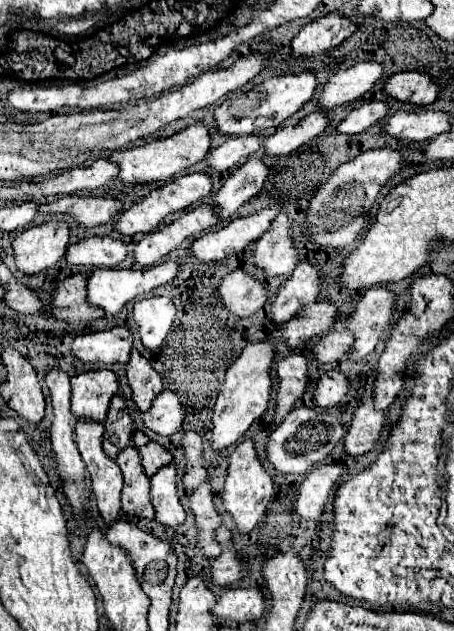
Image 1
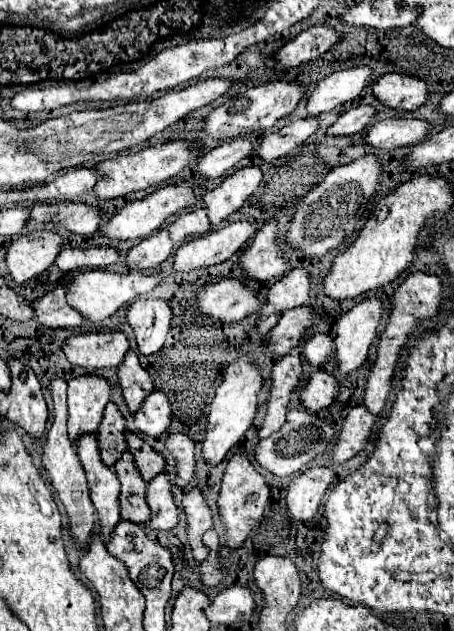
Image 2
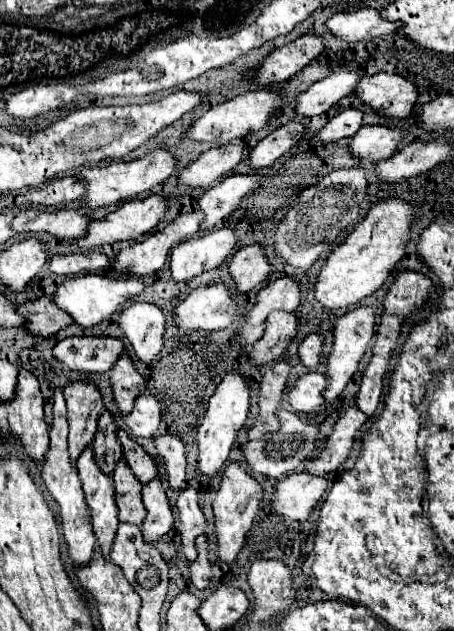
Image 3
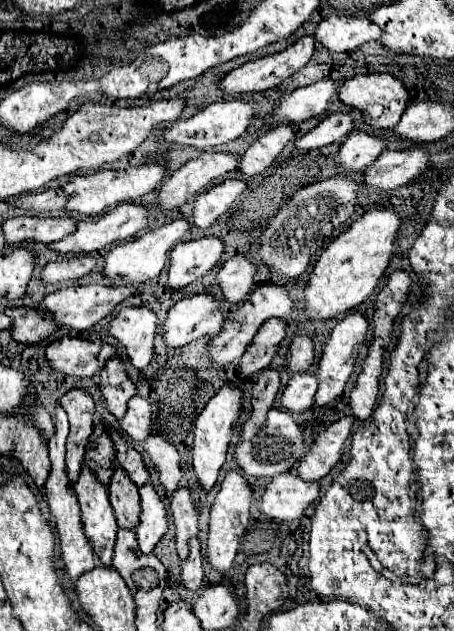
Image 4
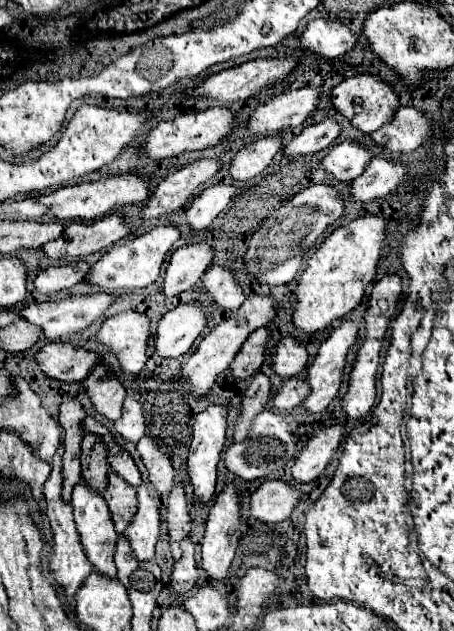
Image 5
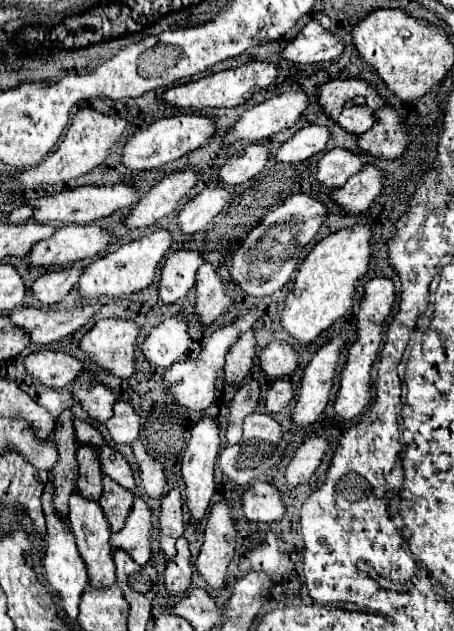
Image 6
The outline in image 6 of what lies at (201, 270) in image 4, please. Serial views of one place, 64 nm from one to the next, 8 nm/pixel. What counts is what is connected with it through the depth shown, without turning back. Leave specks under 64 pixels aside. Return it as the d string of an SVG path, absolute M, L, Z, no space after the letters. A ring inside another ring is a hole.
M178 250L170 254L162 266L158 280L158 294L162 304L174 304L194 288L196 272L202 266L202 258L190 250Z

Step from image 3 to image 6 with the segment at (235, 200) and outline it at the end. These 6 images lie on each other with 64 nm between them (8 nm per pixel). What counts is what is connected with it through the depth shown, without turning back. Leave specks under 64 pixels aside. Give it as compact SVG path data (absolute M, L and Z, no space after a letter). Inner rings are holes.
M206 188L194 198L190 198L178 214L178 228L184 234L194 234L204 230L214 216L220 214L230 194L224 188Z

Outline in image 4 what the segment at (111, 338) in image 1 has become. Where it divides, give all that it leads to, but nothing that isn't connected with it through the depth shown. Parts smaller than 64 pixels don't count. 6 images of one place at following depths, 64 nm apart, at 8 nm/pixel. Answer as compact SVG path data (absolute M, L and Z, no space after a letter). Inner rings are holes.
M60 338L46 346L46 360L52 370L74 376L74 378L92 378L98 370L114 358L116 348L104 342L88 342L78 338Z

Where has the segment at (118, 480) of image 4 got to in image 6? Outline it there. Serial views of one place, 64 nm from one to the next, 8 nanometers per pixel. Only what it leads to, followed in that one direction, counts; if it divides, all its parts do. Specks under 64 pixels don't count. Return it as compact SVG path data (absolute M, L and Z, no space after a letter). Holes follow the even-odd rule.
M104 478L102 486L104 486L104 492L102 492L98 504L100 504L104 516L106 516L108 524L110 524L110 530L118 532L124 526L124 520L130 514L134 494L130 490L110 482L110 478Z

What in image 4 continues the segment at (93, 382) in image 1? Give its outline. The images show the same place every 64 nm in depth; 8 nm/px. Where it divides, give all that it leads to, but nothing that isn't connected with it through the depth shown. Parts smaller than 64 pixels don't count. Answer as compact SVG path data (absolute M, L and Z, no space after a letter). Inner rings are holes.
M70 390L62 400L60 400L62 408L68 414L68 422L70 422L70 434L68 434L68 442L66 442L66 470L68 470L68 478L70 478L70 486L76 484L78 474L82 470L82 456L84 456L84 448L86 442L92 434L92 426L94 426L94 400L92 396L88 396L82 390Z

